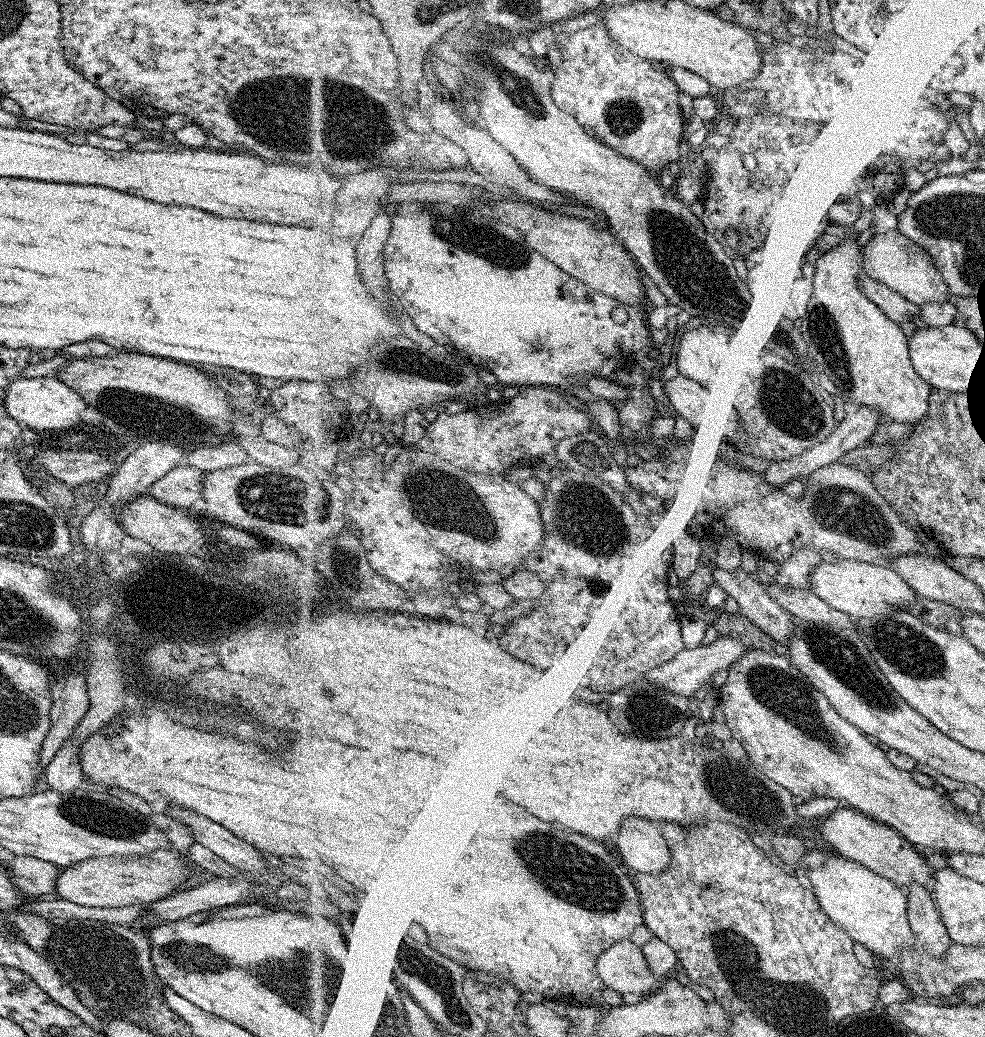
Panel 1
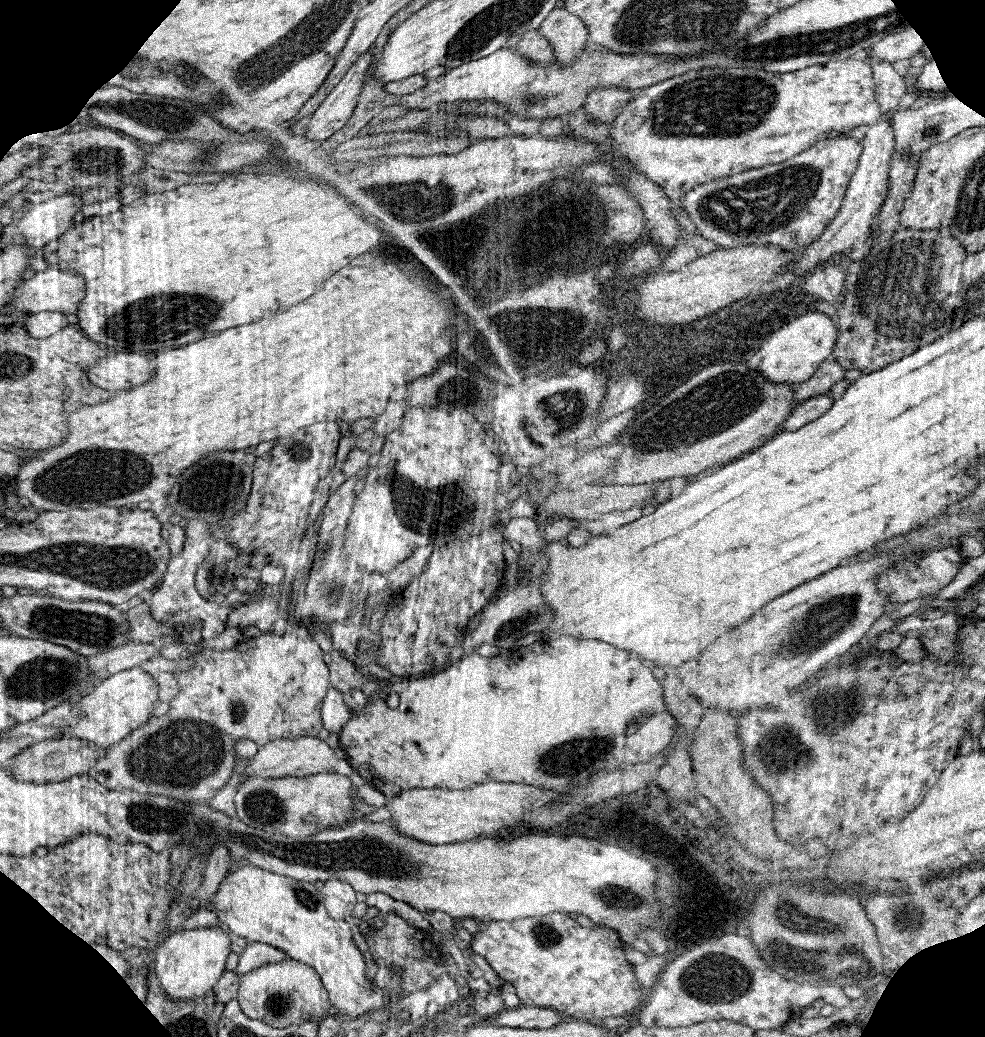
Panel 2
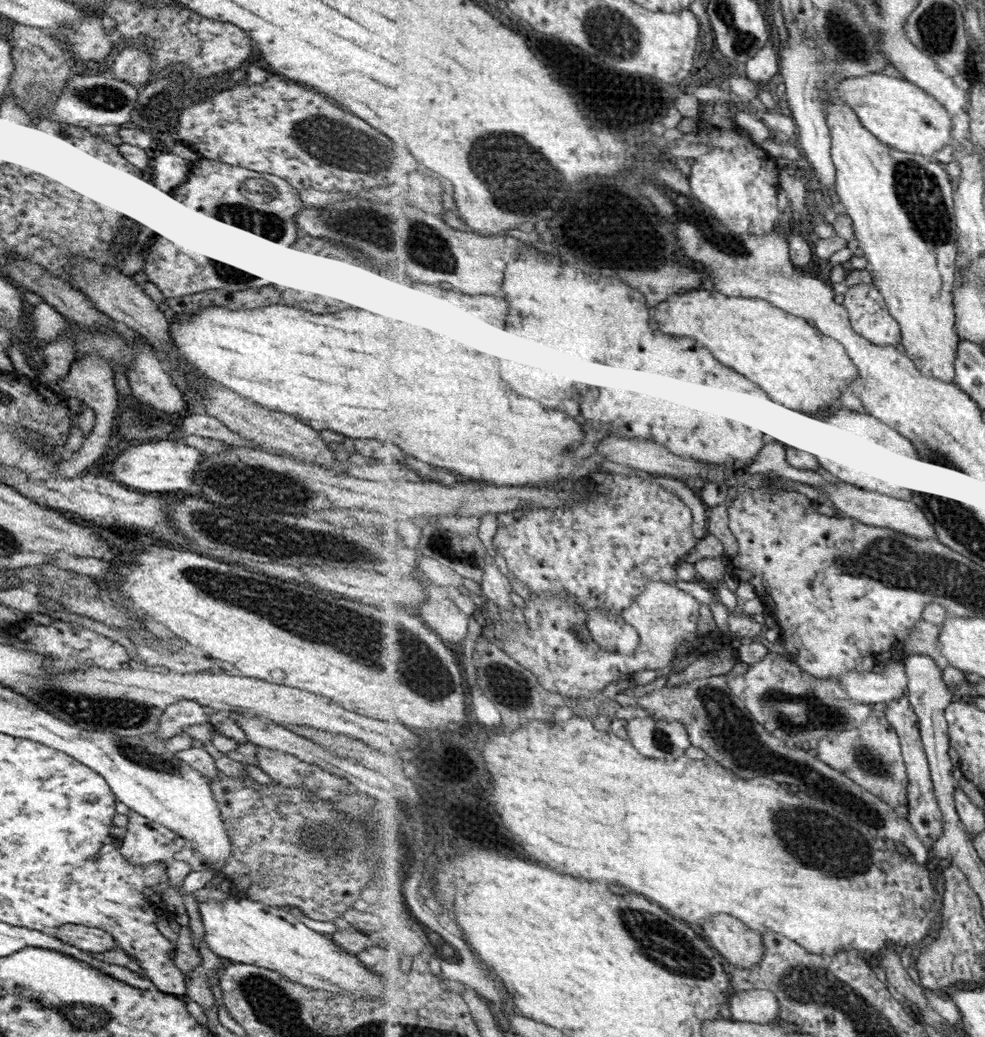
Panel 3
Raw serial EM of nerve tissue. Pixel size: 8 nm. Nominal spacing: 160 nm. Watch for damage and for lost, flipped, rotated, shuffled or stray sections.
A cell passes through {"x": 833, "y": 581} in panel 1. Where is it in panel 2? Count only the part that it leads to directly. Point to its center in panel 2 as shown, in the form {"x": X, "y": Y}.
{"x": 117, "y": 705}

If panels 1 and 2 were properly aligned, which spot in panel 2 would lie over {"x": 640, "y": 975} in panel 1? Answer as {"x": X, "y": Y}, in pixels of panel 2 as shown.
{"x": 60, "y": 285}

